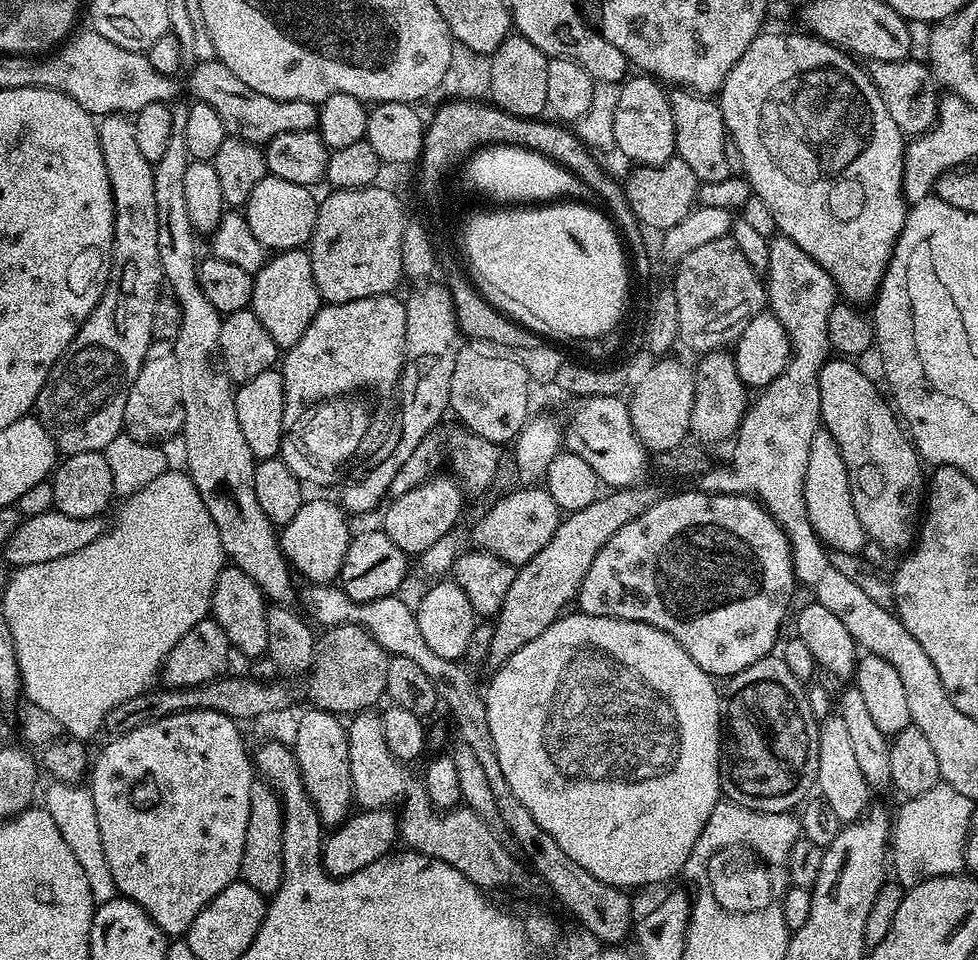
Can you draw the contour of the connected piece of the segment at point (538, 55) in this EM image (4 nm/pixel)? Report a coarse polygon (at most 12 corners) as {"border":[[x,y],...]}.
{"border":[[519,34],[487,61],[491,103],[543,117],[550,57]]}

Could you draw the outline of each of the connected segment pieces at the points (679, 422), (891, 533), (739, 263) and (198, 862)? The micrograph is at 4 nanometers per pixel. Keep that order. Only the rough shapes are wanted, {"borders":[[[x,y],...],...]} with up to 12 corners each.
{"borders":[[[657,359],[626,400],[652,454],[692,427],[696,373]],[[848,358],[818,378],[822,428],[865,537],[904,554],[926,472],[893,405]],[[731,235],[675,272],[679,343],[727,349],[765,311]],[[190,710],[90,768],[123,899],[169,938],[246,846],[241,725]]]}

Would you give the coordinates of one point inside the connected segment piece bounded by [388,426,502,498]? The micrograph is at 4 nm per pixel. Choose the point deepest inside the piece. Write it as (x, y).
(476, 460)

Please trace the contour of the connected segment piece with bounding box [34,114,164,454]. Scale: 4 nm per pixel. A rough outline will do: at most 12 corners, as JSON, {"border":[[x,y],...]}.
{"border":[[98,124],[112,269],[34,409],[64,454],[103,452],[164,284],[153,161]]}

